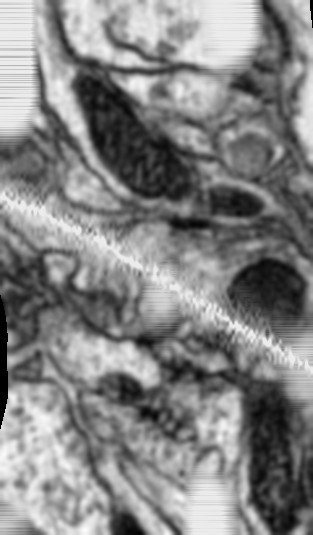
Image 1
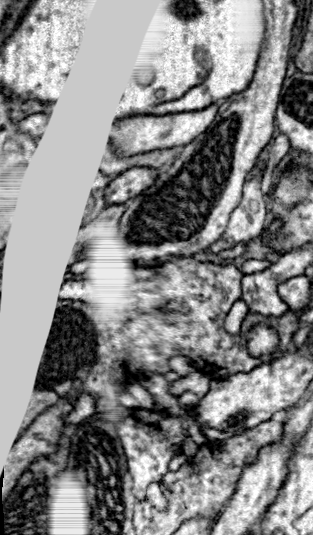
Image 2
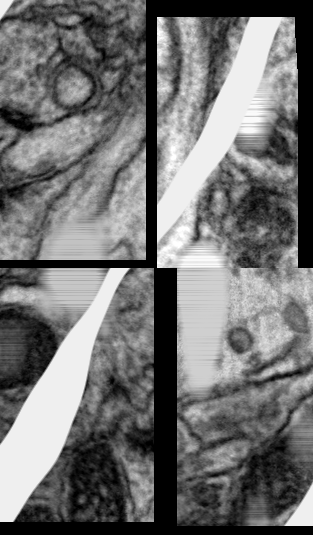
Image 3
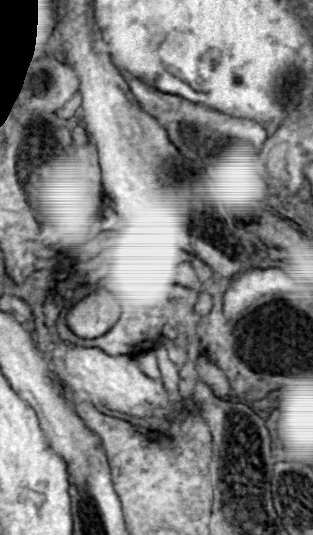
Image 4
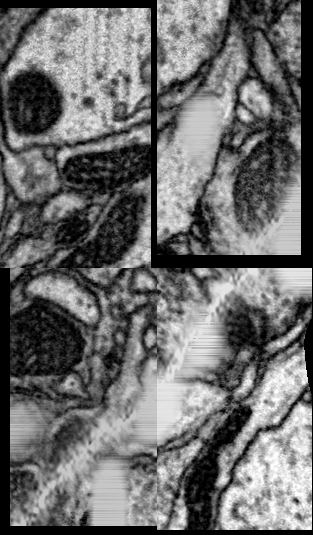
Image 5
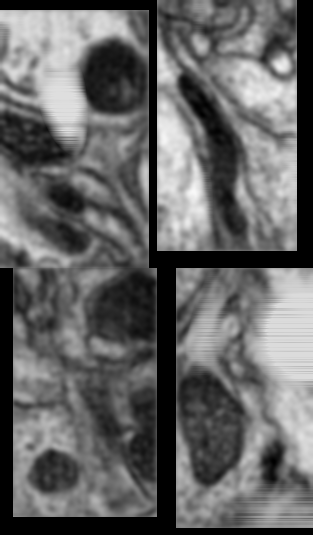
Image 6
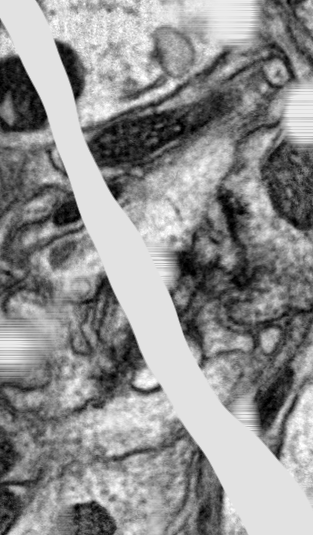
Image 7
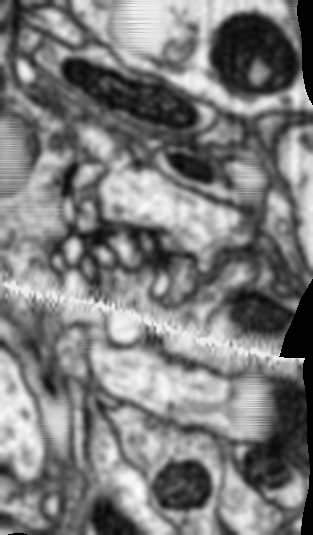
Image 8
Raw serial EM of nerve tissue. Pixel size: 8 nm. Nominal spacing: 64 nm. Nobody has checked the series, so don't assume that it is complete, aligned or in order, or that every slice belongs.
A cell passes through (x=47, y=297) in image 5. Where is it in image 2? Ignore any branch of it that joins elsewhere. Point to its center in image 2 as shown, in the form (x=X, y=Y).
(x=84, y=290)

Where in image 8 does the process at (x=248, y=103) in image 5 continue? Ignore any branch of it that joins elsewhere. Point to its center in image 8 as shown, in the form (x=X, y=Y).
(x=28, y=39)

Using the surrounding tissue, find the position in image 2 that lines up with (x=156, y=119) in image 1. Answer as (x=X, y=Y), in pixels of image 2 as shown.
(x=172, y=161)

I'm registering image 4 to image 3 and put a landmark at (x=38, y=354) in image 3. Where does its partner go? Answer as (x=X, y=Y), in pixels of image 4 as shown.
(x=245, y=341)

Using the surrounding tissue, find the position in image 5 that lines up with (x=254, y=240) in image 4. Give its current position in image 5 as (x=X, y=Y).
(x=58, y=259)

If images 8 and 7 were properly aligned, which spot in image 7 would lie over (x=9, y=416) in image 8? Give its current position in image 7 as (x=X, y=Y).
(x=311, y=438)

